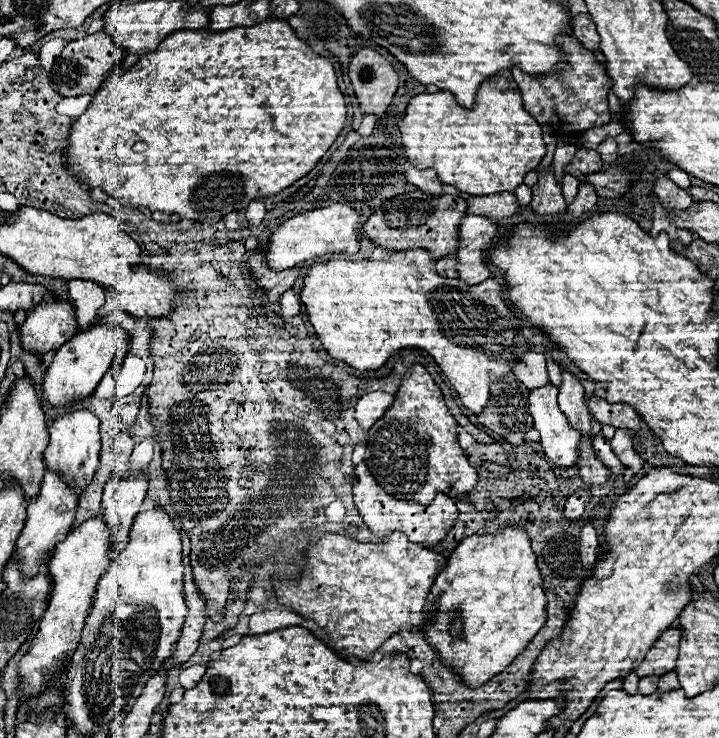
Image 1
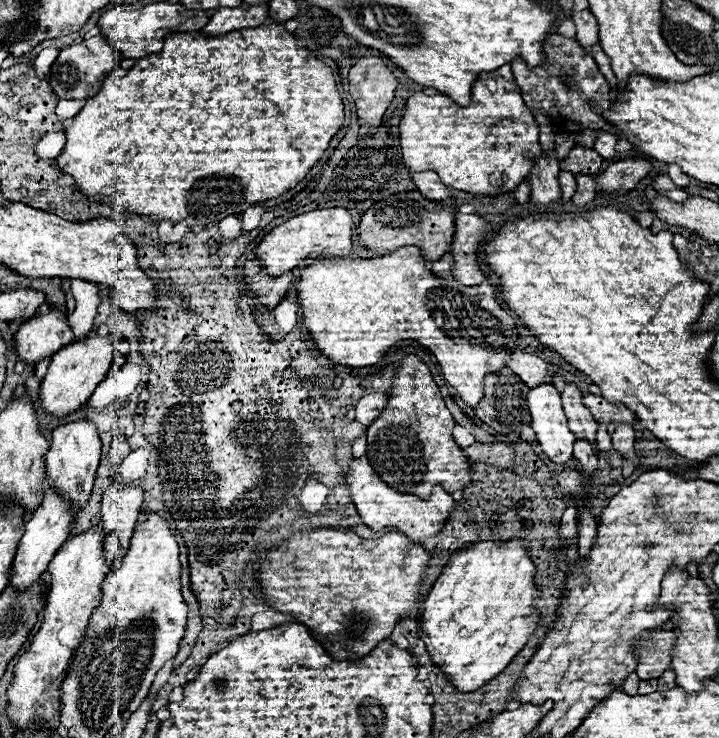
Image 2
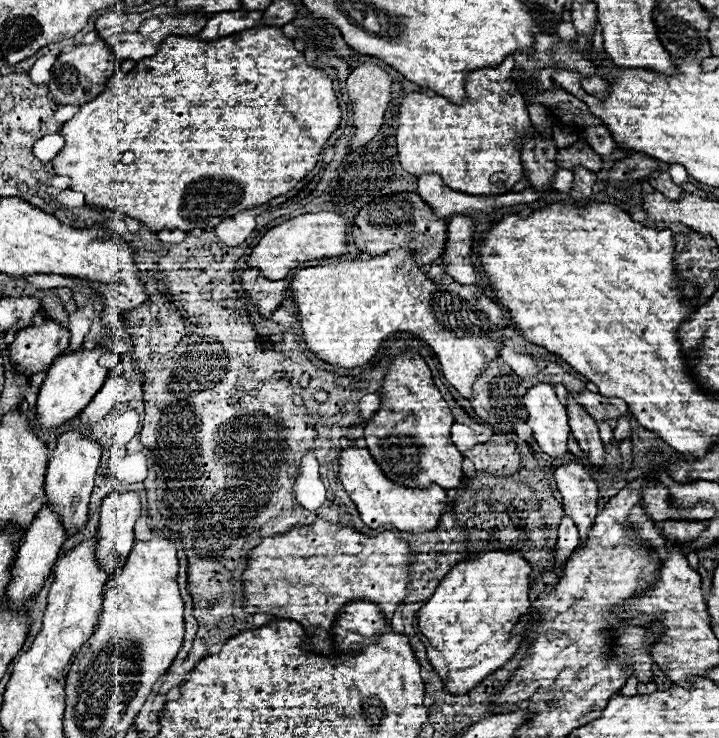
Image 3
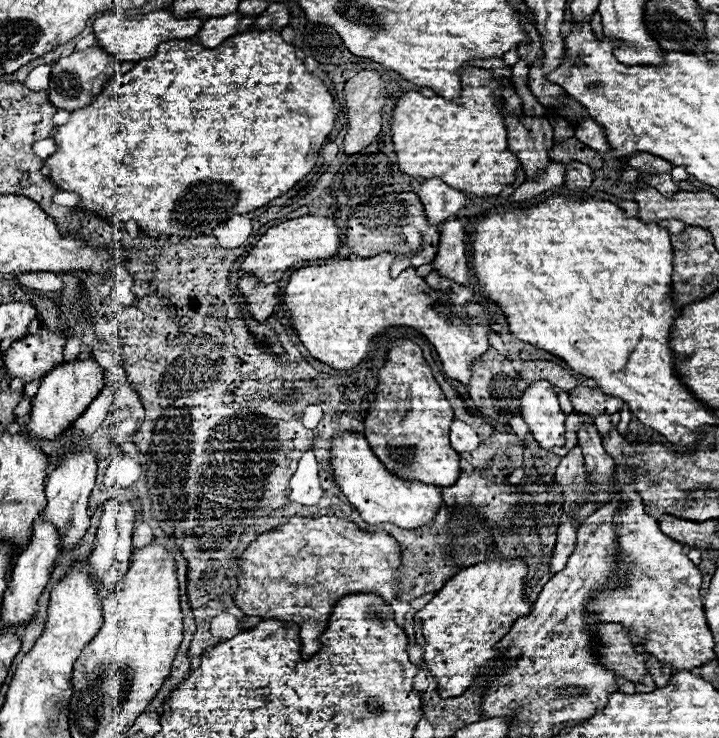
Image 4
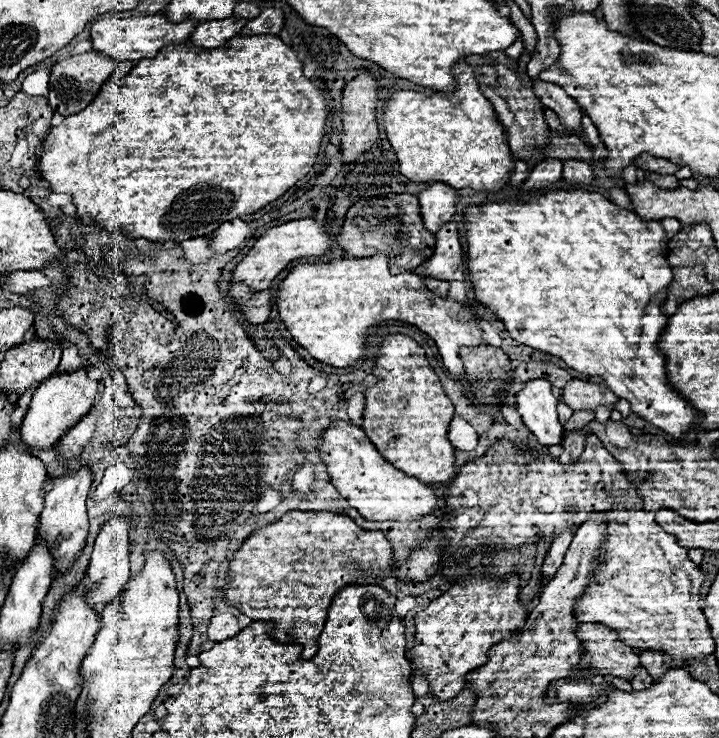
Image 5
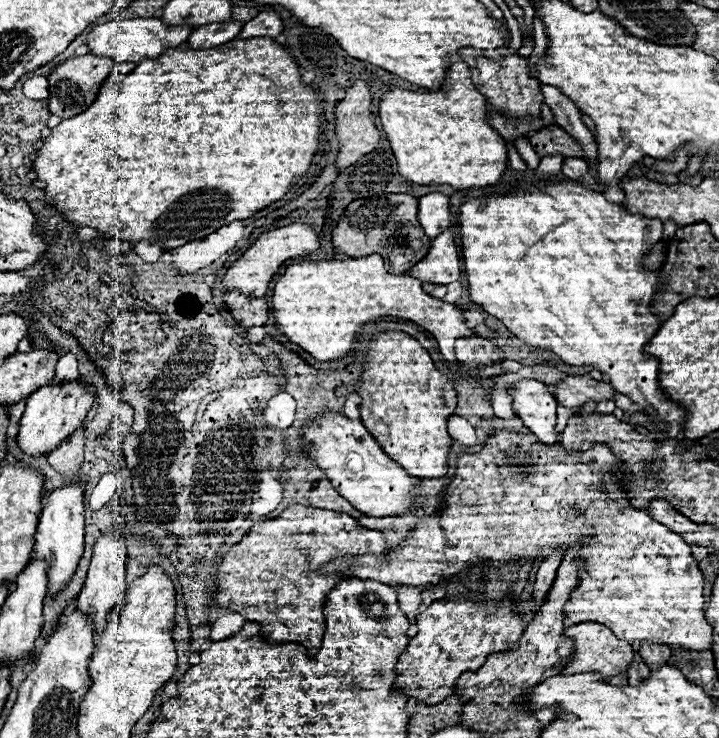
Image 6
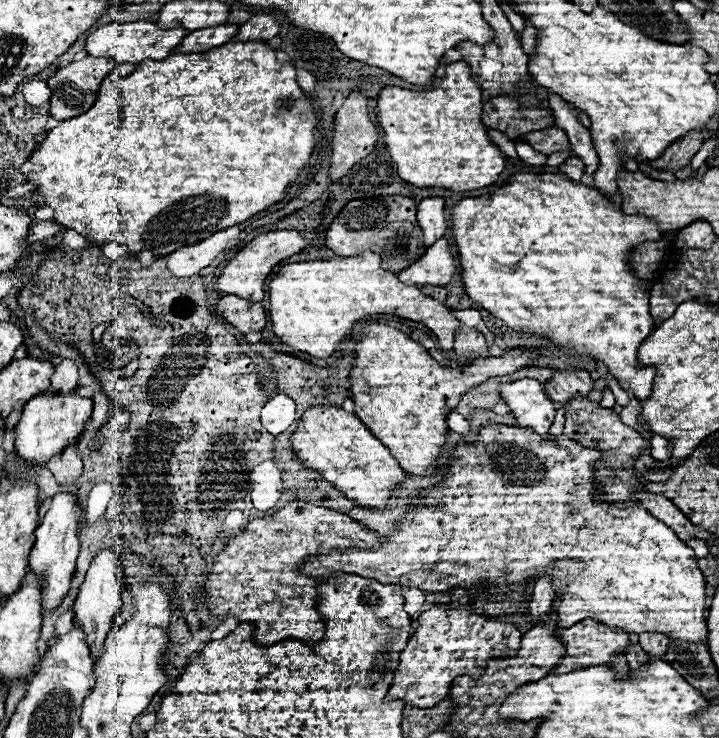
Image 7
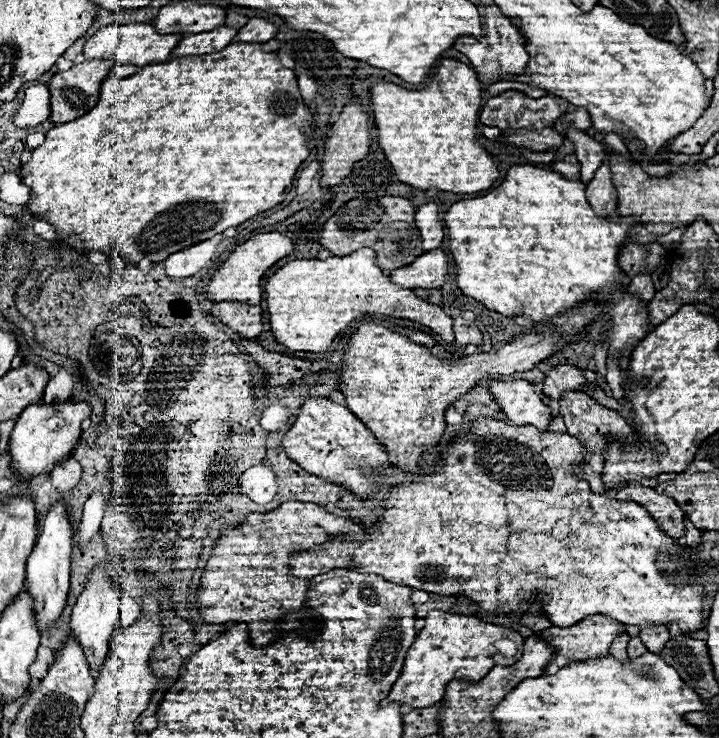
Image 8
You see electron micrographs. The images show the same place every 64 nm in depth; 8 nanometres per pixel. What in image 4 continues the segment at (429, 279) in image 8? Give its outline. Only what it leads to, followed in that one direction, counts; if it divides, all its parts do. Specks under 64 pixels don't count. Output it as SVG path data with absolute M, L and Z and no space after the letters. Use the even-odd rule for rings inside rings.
M448 220L440 226L440 248L430 266L444 278L468 284L468 260L462 220Z

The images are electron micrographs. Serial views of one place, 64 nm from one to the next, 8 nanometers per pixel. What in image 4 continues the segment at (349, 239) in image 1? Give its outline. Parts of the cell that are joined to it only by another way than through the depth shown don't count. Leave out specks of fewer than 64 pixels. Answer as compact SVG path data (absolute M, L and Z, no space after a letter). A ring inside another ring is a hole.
M302 216L294 220L286 220L274 228L270 228L250 250L250 254L242 262L242 272L256 276L262 284L272 284L282 278L282 274L300 260L318 260L330 258L336 254L340 246L340 232L334 220L322 216Z

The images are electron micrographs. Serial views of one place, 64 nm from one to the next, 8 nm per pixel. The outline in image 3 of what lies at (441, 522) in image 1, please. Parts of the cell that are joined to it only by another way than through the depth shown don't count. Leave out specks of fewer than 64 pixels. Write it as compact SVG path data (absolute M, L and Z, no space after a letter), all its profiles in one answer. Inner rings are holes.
M348 440L348 448L340 450L338 458L338 478L348 492L350 500L356 504L362 522L370 528L380 528L382 524L392 524L402 532L428 532L438 526L440 516L448 508L446 492L432 484L430 488L404 488L384 476L376 460L370 456L368 448L358 448L356 440Z

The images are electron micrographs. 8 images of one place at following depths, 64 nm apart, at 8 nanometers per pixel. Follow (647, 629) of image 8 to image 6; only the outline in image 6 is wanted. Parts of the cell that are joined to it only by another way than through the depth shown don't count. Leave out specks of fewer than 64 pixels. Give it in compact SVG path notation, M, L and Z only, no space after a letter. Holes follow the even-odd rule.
M650 640L640 642L640 656L644 656L650 670L656 670L660 664L668 664L670 654L672 652L666 644L656 644L656 642L650 642Z

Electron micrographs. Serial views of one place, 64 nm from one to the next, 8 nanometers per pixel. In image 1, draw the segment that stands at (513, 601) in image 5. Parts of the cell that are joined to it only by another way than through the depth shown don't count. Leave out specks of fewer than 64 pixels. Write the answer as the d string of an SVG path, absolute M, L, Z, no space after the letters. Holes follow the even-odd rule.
M504 528L496 536L470 536L462 540L450 554L448 564L434 580L434 586L426 600L426 612L430 614L424 640L438 654L438 658L452 668L468 688L480 688L492 676L502 672L522 650L532 636L546 622L546 596L542 590L542 576L536 566L536 556L530 548L530 538L522 528ZM460 618L462 638L451 636L452 619Z

